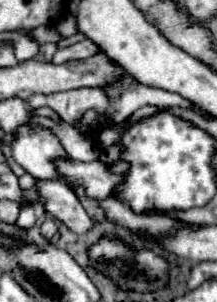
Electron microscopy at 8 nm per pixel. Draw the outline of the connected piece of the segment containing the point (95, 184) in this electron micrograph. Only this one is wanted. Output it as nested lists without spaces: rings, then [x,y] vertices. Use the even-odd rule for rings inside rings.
[[[55,160],[55,168],[71,190],[85,188],[85,196],[91,200],[111,196],[111,188],[119,182],[119,174],[109,174],[101,160],[87,164],[75,160]]]

